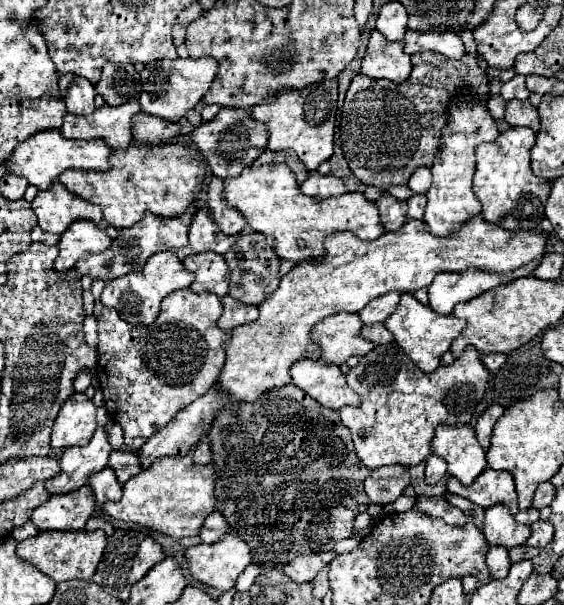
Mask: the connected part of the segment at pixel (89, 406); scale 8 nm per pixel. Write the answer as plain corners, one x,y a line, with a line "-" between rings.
71,394
55,418
51,446
63,450
69,446
89,444
93,432
97,430
95,410
95,404
85,394

